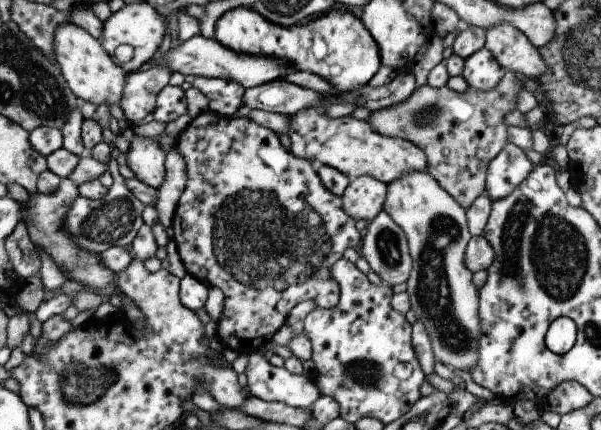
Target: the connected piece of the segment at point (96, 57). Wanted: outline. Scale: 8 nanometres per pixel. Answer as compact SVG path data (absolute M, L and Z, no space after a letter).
M70 20L57 25L53 33L52 54L69 88L80 102L118 105L126 86L126 72L105 52L101 43Z

